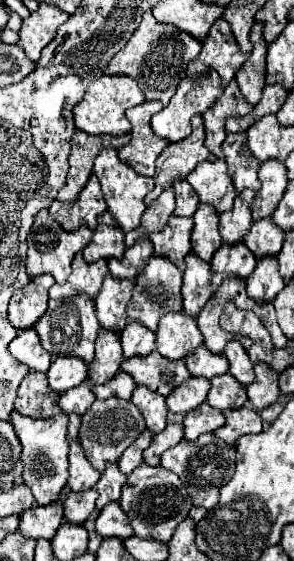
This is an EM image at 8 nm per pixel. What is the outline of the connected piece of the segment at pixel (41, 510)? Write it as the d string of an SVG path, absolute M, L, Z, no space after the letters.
M68 487L62 489L62 495L56 503L38 505L20 515L18 531L26 539L54 539L58 527L62 525L62 501L70 493Z

